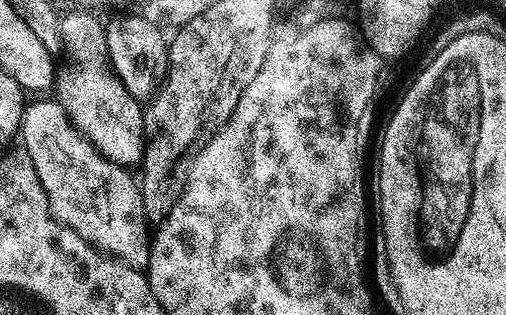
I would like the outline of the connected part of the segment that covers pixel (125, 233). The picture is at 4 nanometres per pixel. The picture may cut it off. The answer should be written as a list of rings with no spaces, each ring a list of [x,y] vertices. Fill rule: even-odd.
[[[49,97],[26,102],[21,113],[19,140],[27,157],[31,157],[39,185],[43,185],[49,212],[98,251],[121,260],[128,267],[148,268],[149,243],[139,216],[141,191],[138,180],[134,176],[132,179],[122,164],[100,155],[93,142],[74,127],[56,98],[45,98]]]

